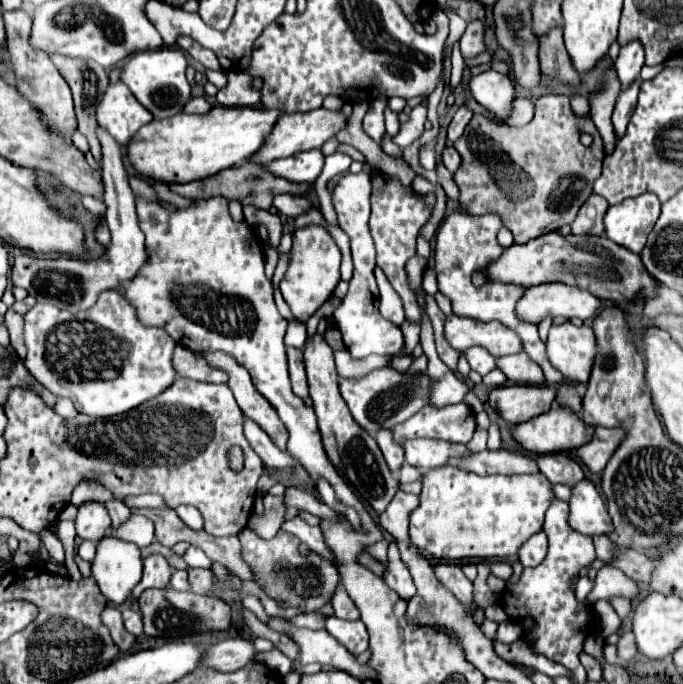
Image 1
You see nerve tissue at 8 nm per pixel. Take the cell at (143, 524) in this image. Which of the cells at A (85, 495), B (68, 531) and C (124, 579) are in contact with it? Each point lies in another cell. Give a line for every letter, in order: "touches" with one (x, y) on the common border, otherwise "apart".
A: apart
B: apart
C: touches (124, 540)

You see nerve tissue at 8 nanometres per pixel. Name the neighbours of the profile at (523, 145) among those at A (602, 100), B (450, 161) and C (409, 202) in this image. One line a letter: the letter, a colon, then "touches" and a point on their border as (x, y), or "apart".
A: touches (599, 133)
B: touches (460, 156)
C: apart

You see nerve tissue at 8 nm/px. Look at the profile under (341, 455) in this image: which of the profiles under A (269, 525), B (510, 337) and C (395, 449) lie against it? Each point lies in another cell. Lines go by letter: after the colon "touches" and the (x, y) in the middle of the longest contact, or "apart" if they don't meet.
A: apart
B: apart
C: touches (383, 456)

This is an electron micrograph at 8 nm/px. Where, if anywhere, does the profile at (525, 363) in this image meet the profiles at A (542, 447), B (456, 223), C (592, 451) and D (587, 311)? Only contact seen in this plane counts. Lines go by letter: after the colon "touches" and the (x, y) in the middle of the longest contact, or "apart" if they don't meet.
A: apart
B: touches (536, 364)
C: apart
D: apart

